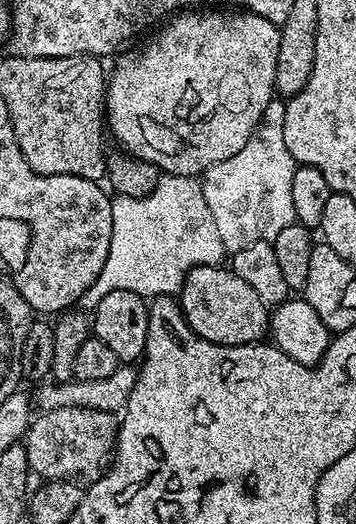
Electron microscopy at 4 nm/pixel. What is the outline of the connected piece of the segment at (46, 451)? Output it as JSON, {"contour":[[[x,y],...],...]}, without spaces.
{"contour":[[[66,406],[62,410],[40,412],[28,425],[22,443],[28,455],[28,466],[45,481],[72,480],[85,476],[95,482],[108,471],[116,446],[118,420],[113,413],[89,408]]]}

